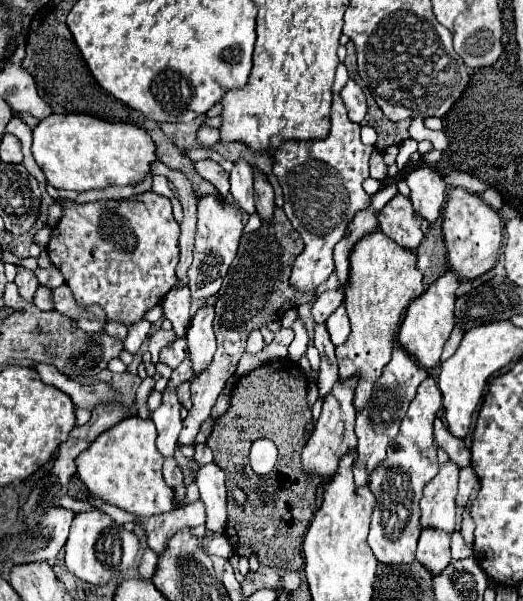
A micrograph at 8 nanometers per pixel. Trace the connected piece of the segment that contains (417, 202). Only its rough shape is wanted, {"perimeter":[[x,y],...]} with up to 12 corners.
{"perimeter":[[436,149],[421,155],[405,175],[413,207],[427,221],[437,221],[447,183],[429,161]]}

